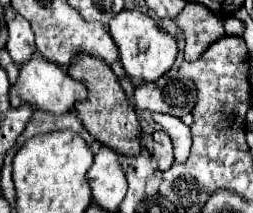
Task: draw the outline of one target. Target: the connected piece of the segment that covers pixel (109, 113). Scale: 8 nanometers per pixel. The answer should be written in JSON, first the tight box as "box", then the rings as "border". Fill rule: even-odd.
{"box":[67,52,141,156],"border":[[[77,52],[75,60],[69,64],[67,72],[69,72],[71,78],[75,78],[75,80],[79,80],[87,86],[87,100],[75,104],[75,110],[81,118],[83,126],[89,130],[89,134],[97,142],[113,148],[115,152],[119,152],[123,156],[137,156],[141,152],[141,144],[139,144],[141,126],[139,126],[139,120],[137,120],[135,108],[129,104],[127,96],[125,96],[117,76],[105,64],[105,60],[89,56],[85,52]]]}

